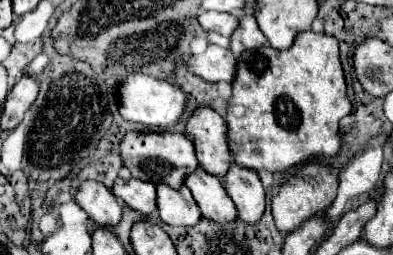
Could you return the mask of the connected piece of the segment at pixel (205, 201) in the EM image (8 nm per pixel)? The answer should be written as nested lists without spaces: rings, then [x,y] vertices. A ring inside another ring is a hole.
[[[200,169],[188,175],[186,187],[192,191],[204,219],[216,225],[228,225],[238,219],[234,201],[230,199],[218,177],[208,175],[204,169]]]

